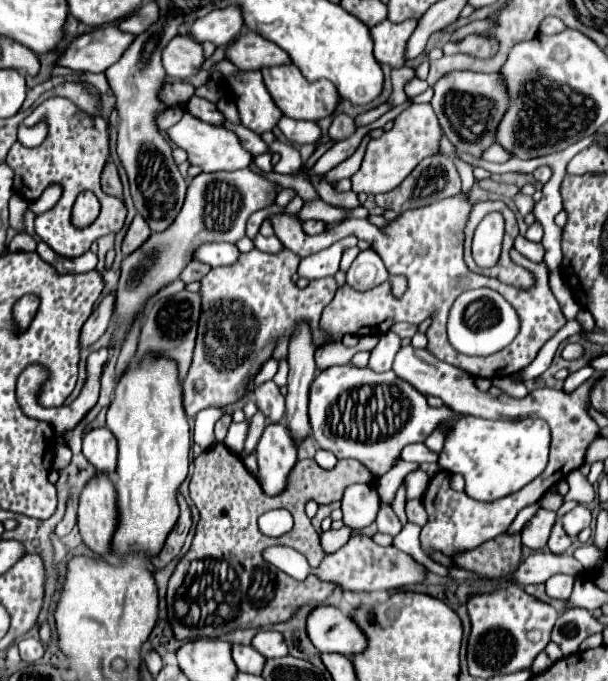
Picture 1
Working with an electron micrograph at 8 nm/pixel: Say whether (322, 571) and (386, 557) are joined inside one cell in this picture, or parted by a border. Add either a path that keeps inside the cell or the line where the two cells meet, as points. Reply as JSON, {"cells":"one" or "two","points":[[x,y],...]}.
{"cells":"one","points":[[347,583]]}

